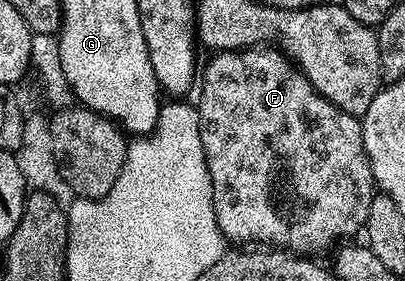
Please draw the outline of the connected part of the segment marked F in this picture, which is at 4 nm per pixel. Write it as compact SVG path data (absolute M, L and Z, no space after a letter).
M252 47L250 49L240 49L238 51L219 51L214 54L215 57L207 65L207 70L202 70L201 85L203 81L203 94L200 95L199 101L197 100L197 108L199 110L199 120L203 122L203 149L207 155L207 166L211 175L211 186L213 187L213 205L215 207L215 214L217 215L217 223L219 230L222 231L224 238L228 242L236 241L234 244L239 247L247 247L252 243L258 243L263 247L278 247L286 249L289 253L296 255L319 255L315 253L323 253L327 248L330 250L336 243L342 242L344 239L351 239L355 232L362 230L367 223L367 216L369 215L369 203L372 197L377 192L377 186L373 175L371 174L371 164L367 158L365 151L365 143L363 142L363 122L358 117L349 115L345 111L341 111L329 99L325 99L319 92L311 86L311 81L293 64L290 57L286 53L280 51L275 47Z

